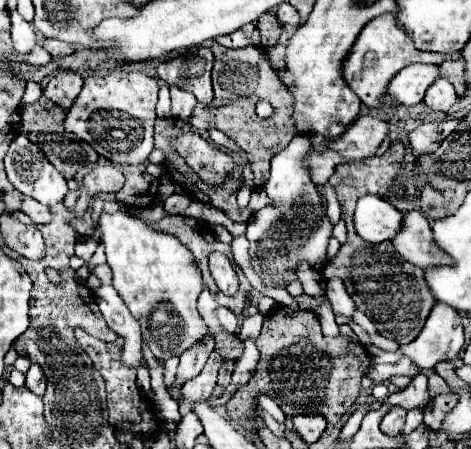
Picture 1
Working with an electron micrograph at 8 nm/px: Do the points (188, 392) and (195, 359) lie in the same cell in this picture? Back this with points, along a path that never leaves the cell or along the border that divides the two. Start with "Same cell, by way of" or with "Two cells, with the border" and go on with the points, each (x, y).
Two cells, with the border (182, 382), (188, 382), (192, 377), (200, 373), (205, 367), (209, 356), (215, 352)

